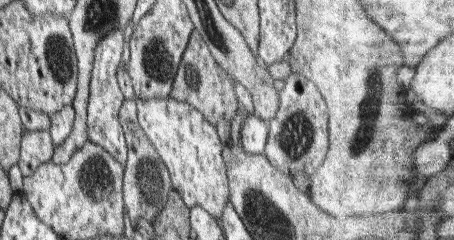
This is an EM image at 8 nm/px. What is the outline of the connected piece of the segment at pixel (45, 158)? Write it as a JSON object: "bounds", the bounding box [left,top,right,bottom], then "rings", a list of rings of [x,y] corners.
{"bounds":[17,129,55,176],"rings":[[[24,129],[17,164],[22,175],[31,176],[38,166],[51,164],[55,147],[49,131]]]}

